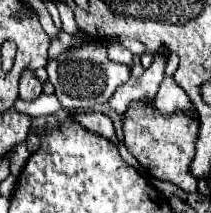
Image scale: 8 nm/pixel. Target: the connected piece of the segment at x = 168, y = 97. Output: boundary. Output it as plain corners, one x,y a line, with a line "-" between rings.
166,76
160,84
160,90
154,98
154,106
164,112
164,114
172,114
176,110
192,110
194,106
188,98
188,94
184,94
184,90
176,84
176,80
172,76

